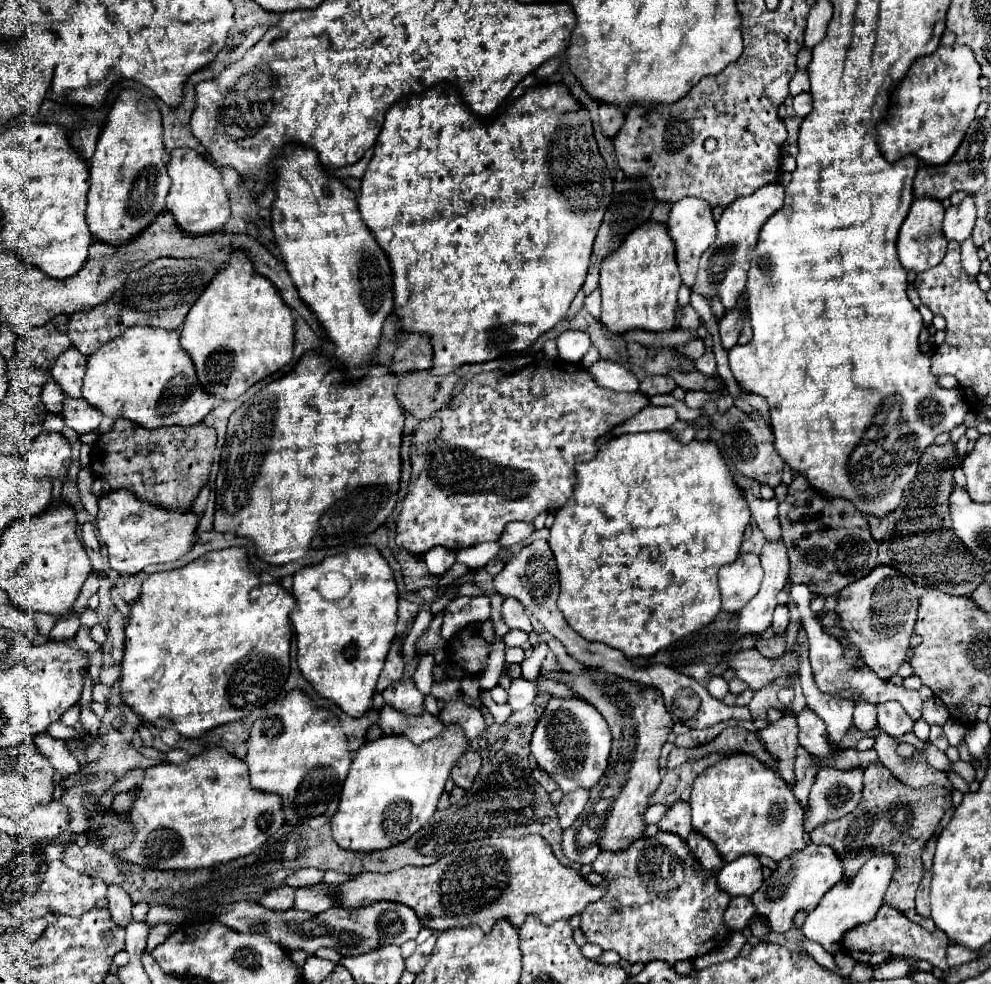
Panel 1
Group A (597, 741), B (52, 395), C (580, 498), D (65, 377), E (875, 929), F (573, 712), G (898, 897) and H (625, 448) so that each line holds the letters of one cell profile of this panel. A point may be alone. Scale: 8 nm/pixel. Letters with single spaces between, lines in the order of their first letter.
A F
B
C H
D
E
G

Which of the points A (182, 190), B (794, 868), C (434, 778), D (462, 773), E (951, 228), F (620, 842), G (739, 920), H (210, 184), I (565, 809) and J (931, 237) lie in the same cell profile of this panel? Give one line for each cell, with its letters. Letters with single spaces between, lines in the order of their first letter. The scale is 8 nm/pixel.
A H
B
C
D
E
F
G
I
J

